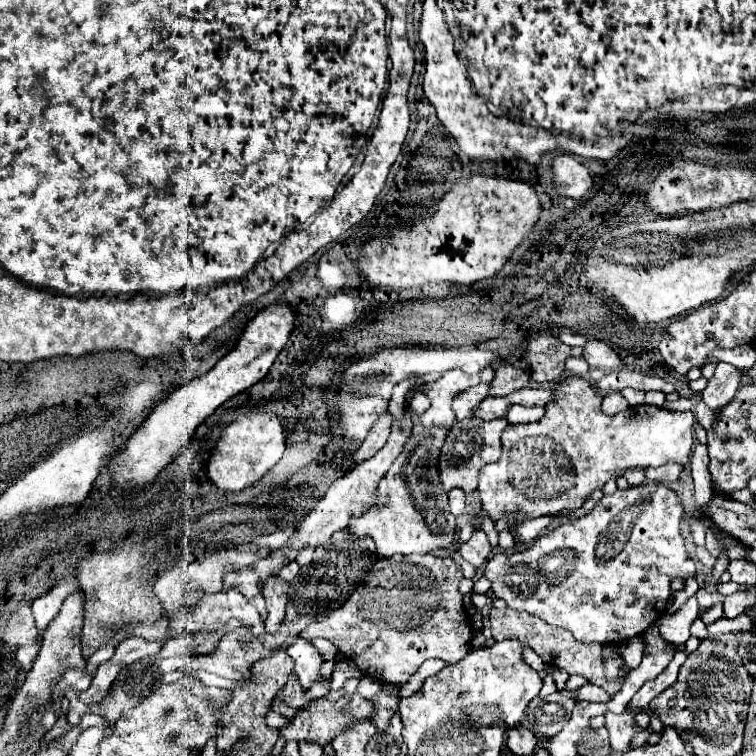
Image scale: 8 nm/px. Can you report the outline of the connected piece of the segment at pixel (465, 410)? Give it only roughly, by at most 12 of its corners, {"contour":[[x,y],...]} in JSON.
{"contour":[[488,384],[456,396],[456,420],[474,416],[474,408],[490,396]]}

